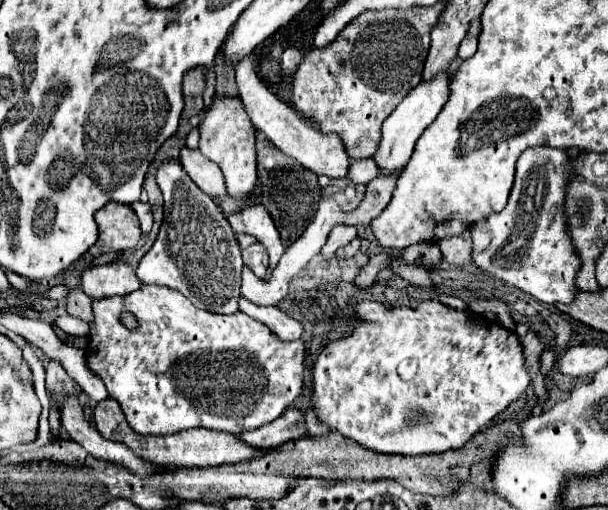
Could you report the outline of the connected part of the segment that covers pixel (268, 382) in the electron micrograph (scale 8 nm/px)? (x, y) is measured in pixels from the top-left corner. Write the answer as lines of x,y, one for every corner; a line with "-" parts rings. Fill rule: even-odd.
142,286
128,296
92,300
92,314
94,316
90,322
86,364
104,382
108,396
120,404
128,424
138,434
160,436
200,426
230,434
254,430
276,420
302,392
304,342
282,342
274,332
268,330
268,326
246,316
244,312
230,316
212,314
196,308
186,296
172,288
-
122,310
130,310
138,318
138,330
128,330
120,322
-
244,396
250,396
250,416
238,418
236,414
234,418
234,404
230,402
234,402
236,398
236,404
240,404
240,398

